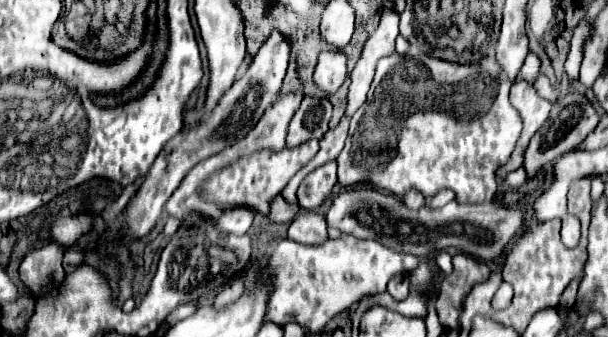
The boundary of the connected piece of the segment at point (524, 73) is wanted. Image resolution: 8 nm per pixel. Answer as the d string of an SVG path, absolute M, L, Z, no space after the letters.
M530 51L524 65L522 65L522 69L520 69L520 77L526 79L526 81L532 81L538 75L538 71L540 71L540 59L538 59L536 53Z

